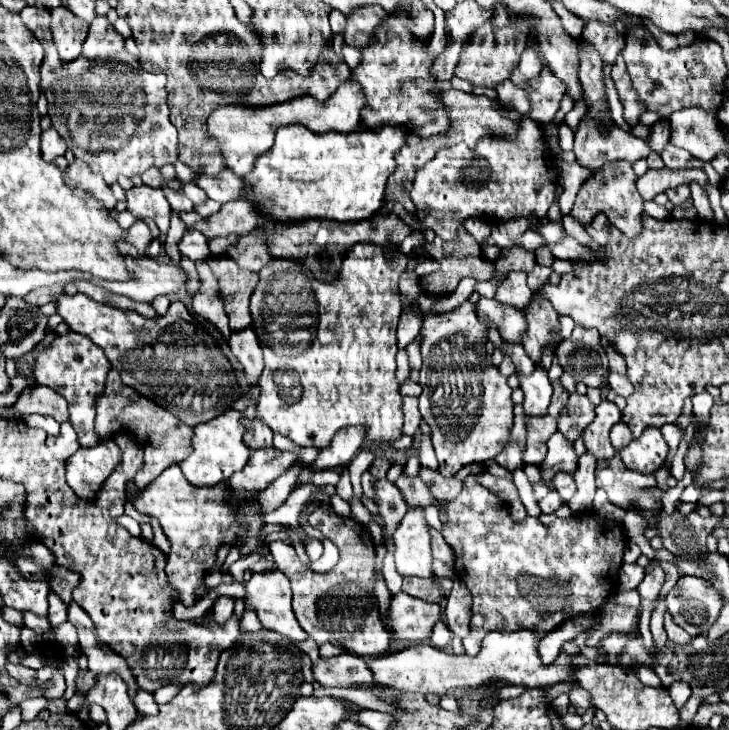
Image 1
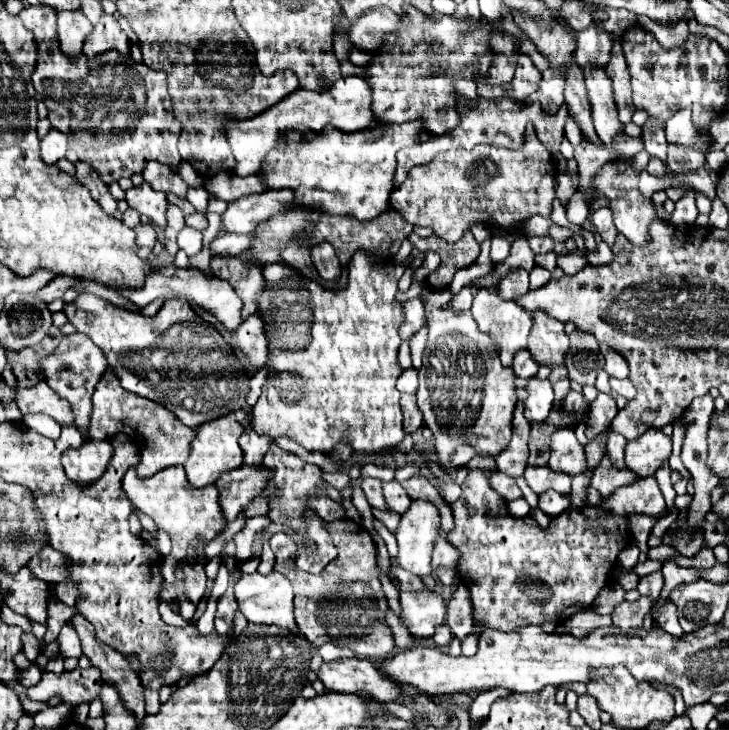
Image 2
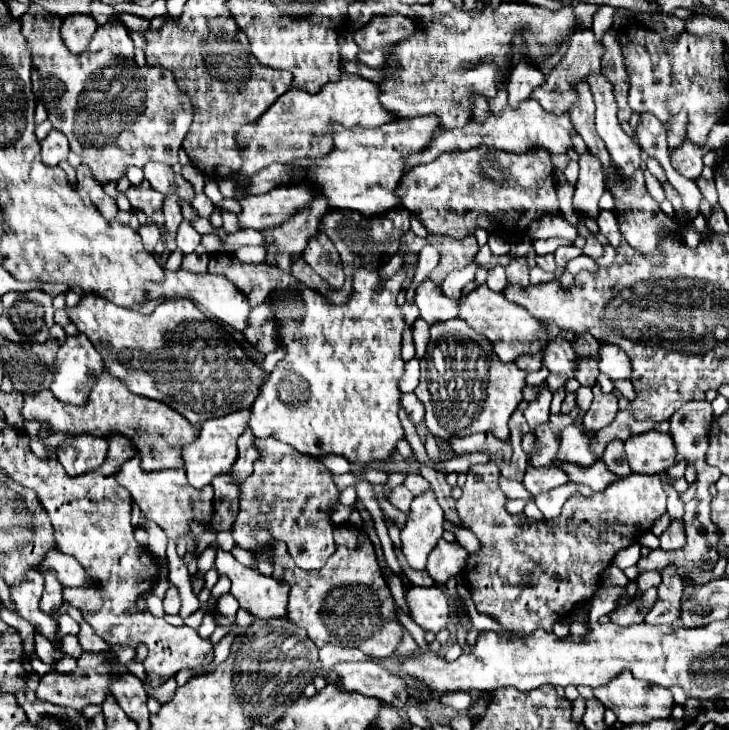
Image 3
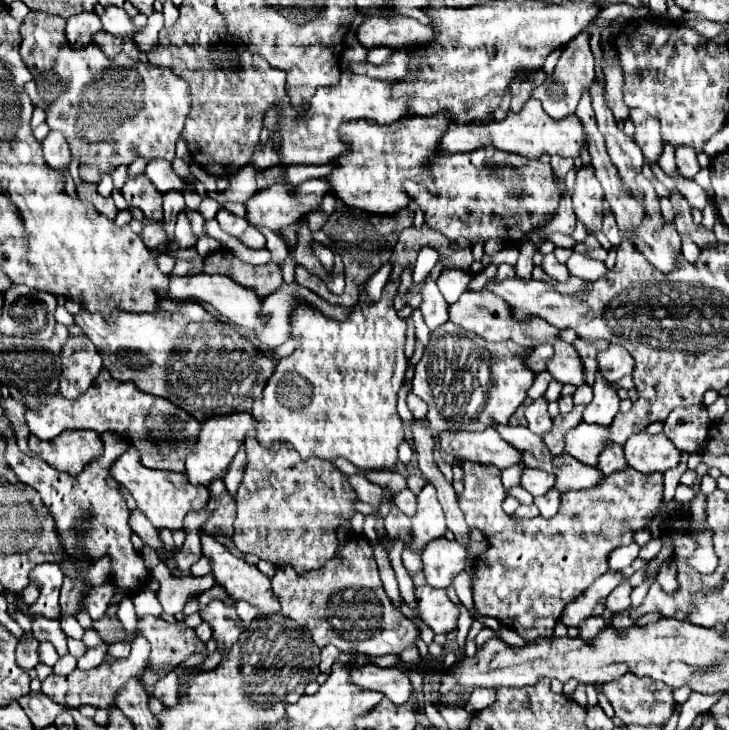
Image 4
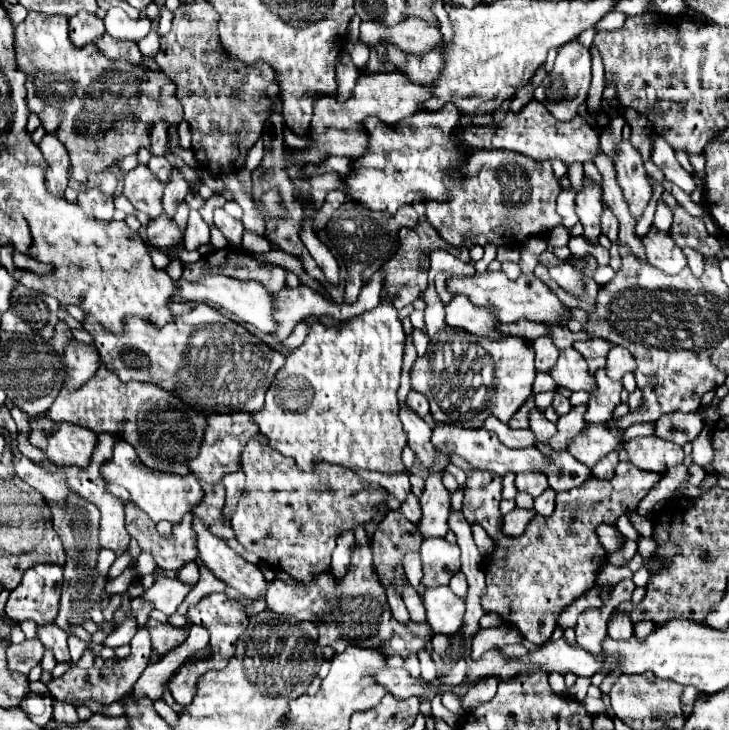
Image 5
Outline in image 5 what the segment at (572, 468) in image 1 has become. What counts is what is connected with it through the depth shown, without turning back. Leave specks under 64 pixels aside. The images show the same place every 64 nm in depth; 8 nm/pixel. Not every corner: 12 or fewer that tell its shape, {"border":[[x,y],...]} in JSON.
{"border":[[614,420],[590,424],[568,452],[588,468],[620,444]]}

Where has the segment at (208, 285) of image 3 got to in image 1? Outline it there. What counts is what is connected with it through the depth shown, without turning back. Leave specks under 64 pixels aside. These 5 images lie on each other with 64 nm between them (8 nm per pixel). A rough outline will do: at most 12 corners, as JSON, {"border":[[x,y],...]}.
{"border":[[152,258],[132,260],[128,284],[92,280],[116,294],[150,304],[186,288],[188,274]]}

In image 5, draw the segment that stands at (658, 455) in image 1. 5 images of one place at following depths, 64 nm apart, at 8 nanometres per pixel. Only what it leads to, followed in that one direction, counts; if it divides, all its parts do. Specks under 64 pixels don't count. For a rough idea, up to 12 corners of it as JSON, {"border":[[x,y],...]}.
{"border":[[656,436],[632,438],[628,460],[664,474],[684,460],[684,450]]}

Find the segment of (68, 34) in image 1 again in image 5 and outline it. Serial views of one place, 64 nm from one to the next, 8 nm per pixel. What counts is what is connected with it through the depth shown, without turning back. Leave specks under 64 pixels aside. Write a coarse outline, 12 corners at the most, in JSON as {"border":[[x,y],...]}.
{"border":[[96,14],[70,18],[70,40],[78,48],[106,32]]}

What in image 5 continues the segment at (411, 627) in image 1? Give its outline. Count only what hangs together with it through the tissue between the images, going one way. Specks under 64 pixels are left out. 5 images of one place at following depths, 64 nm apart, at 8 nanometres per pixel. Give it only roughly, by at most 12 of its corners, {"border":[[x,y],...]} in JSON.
{"border":[[450,586],[426,588],[426,622],[436,634],[460,630],[464,600]]}

